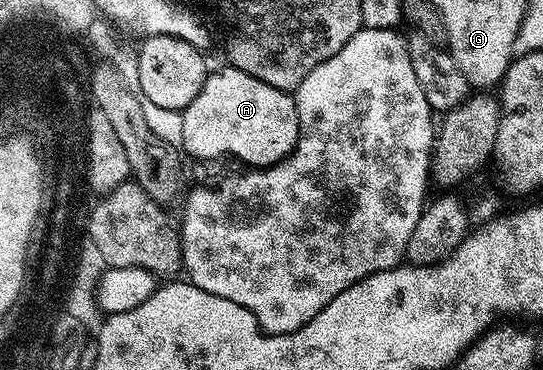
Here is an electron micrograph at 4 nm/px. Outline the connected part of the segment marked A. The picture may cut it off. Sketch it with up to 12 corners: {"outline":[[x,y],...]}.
{"outline":[[239,69],[211,72],[181,110],[181,148],[283,161],[293,96]]}

